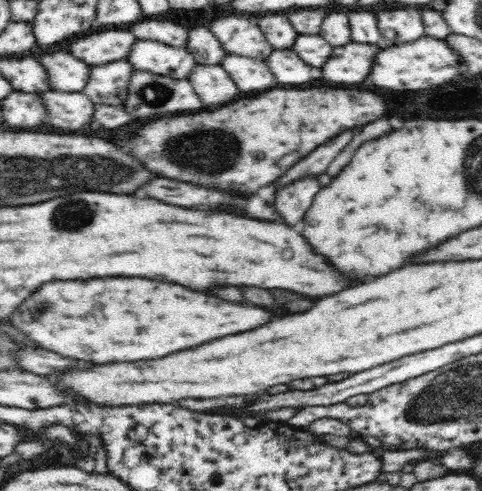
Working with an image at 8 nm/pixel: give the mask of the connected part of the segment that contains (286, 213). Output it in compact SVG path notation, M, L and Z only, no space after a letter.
M316 178L300 179L284 188L281 188L276 195L275 209L286 225L295 225L304 218L316 192L320 190L320 184Z

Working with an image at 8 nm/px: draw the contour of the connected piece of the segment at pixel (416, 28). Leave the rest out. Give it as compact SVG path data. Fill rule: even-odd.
M412 8L382 10L376 14L377 25L386 44L414 42L424 36L424 23L421 12Z

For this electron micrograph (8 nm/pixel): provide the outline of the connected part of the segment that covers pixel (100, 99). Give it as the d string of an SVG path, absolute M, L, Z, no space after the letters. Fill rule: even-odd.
M128 60L93 66L83 93L96 104L122 104L128 96L129 80L134 70Z

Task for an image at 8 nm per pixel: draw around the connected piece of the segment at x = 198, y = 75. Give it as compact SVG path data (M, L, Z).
M196 66L190 76L190 84L208 106L222 106L240 96L238 86L222 66Z

